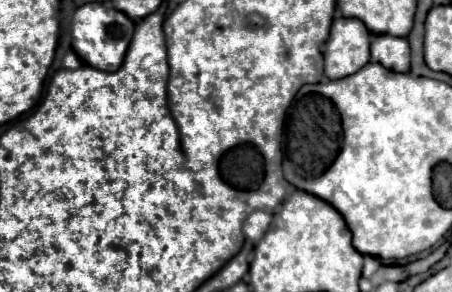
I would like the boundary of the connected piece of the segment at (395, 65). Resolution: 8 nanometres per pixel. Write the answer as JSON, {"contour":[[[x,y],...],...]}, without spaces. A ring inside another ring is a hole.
{"contour":[[[388,34],[372,38],[372,60],[394,72],[410,70],[410,46],[406,38],[390,38]]]}

